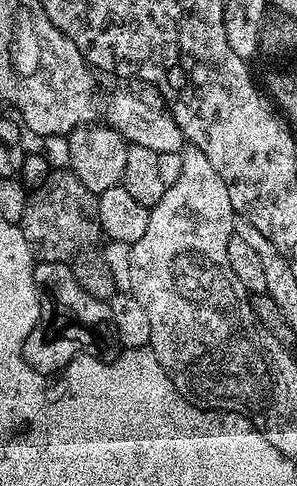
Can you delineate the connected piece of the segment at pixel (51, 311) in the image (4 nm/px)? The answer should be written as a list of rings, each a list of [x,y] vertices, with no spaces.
[[[55,293],[39,295],[39,322],[34,331],[25,339],[23,344],[23,358],[25,363],[36,373],[54,375],[61,371],[61,363],[72,364],[75,358],[97,357],[111,359],[120,352],[121,344],[114,327],[113,315],[108,315],[105,323],[91,325],[75,315],[71,307],[67,307]]]

